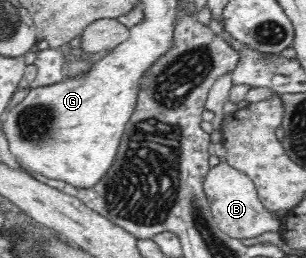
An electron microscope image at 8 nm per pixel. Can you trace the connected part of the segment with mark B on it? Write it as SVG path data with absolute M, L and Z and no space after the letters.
M220 162L215 167L208 170L203 183L211 212L219 231L227 236L236 239L246 239L246 237L256 237L266 231L278 232L281 220L274 220L272 212L264 207L258 197L258 190L255 183L245 174L228 165L228 162Z

